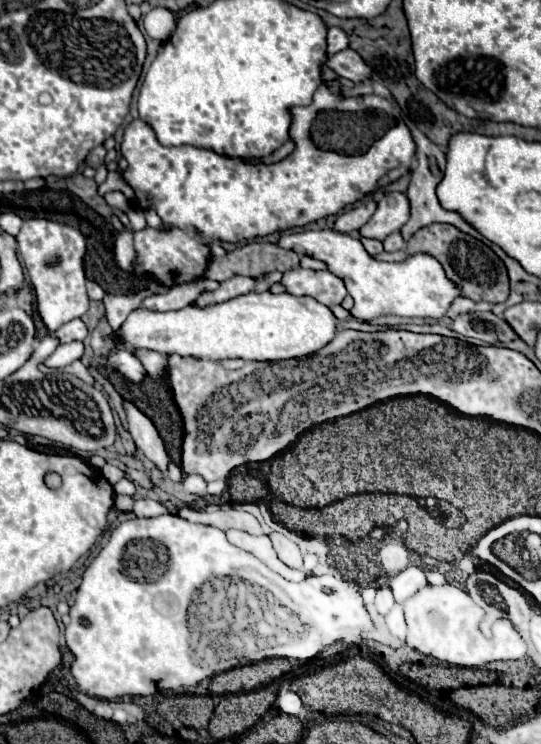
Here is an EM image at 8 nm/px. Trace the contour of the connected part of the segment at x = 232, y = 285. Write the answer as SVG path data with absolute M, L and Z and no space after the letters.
M234 276L226 282L220 284L218 290L214 292L208 292L206 298L198 298L192 304L195 306L204 306L218 304L218 302L224 302L224 300L230 300L232 296L240 296L240 294L246 294L246 292L252 292L256 288L256 278L250 278L250 276Z

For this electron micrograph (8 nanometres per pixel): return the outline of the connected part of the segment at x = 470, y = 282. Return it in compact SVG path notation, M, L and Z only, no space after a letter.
M430 224L430 226L424 226L420 228L408 242L402 250L398 252L382 252L380 256L376 256L378 260L392 260L392 262L404 262L406 258L414 256L414 254L430 254L434 256L444 272L446 272L446 278L452 280L464 298L470 298L474 302L492 302L492 304L500 304L500 302L506 302L508 298L508 272L506 272L506 266L504 262L480 240L468 236L468 234L462 234L458 228L450 226L450 224Z

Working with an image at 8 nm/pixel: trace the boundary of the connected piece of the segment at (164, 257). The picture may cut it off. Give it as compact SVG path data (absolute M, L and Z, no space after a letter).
M164 226L164 230L144 228L134 232L134 248L136 248L136 268L140 272L148 272L156 282L164 286L176 286L182 282L196 282L202 278L208 264L208 246L202 244L192 234L178 230L174 226Z

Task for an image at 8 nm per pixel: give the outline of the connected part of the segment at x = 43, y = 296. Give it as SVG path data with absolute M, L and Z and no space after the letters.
M32 218L32 220L24 220L24 226L16 236L16 242L36 294L38 312L44 324L48 326L48 330L56 330L62 324L88 312L88 294L84 286L86 276L82 268L86 238L78 230L60 222Z

